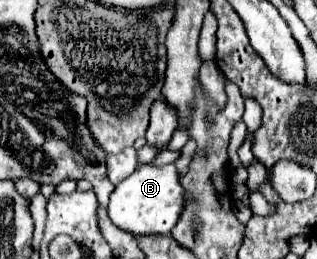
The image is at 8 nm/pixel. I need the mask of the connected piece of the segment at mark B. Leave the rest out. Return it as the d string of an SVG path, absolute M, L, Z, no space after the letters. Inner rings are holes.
M138 165L136 171L126 177L122 183L116 185L114 193L110 195L110 205L108 205L108 217L116 227L122 231L130 231L134 235L166 235L172 231L172 227L180 219L180 211L184 211L184 187L180 183L180 173L176 171L174 165Z

